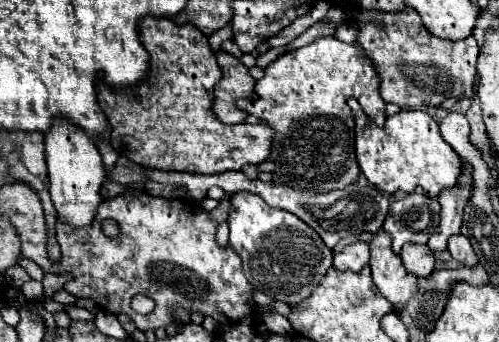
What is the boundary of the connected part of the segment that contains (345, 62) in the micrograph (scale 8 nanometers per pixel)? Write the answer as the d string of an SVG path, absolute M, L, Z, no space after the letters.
M321 37L269 63L265 77L255 83L255 91L259 99L255 103L239 103L239 107L275 129L271 161L277 163L277 173L273 181L311 191L343 189L355 183L359 165L355 157L343 155L341 141L349 121L347 99L355 97L377 125L387 119L377 71L359 45L343 43L337 37Z

